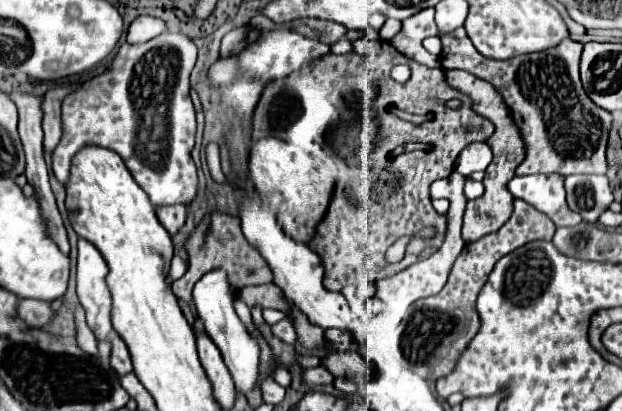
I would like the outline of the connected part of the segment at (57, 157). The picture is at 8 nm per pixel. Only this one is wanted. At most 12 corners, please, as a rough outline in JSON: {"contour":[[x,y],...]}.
{"contour":[[123,43],[63,101],[53,173],[121,155],[153,207],[197,191],[195,43]]}

